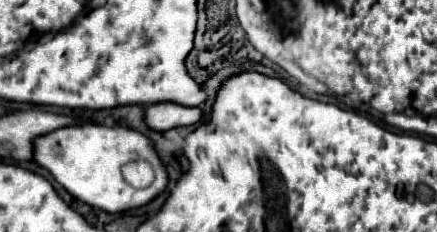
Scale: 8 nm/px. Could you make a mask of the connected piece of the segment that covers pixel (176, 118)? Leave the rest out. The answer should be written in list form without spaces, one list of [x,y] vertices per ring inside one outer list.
[[[161,102],[145,108],[145,124],[151,130],[169,130],[177,126],[189,126],[197,124],[201,120],[199,108],[187,108],[171,102]]]

